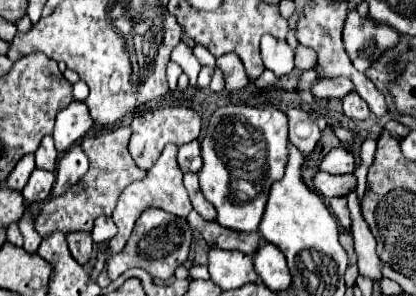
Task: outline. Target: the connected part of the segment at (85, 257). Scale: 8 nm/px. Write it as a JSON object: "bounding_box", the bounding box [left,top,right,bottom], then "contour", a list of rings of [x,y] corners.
{"bounding_box":[67,231,93,263],"contour":[[[71,231],[67,235],[67,243],[69,243],[69,251],[73,255],[73,259],[77,259],[77,263],[87,263],[93,251],[93,237],[89,231]]]}

